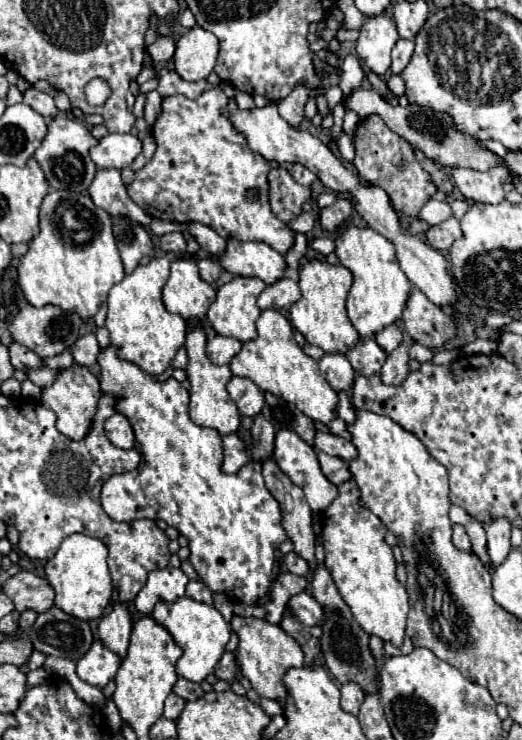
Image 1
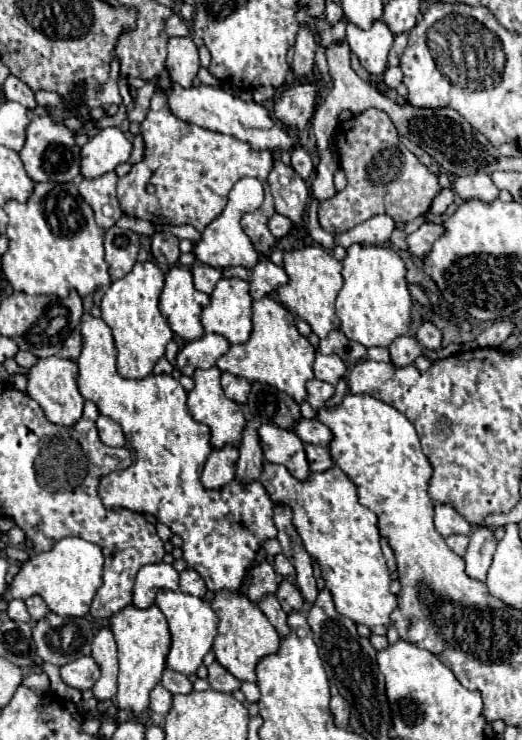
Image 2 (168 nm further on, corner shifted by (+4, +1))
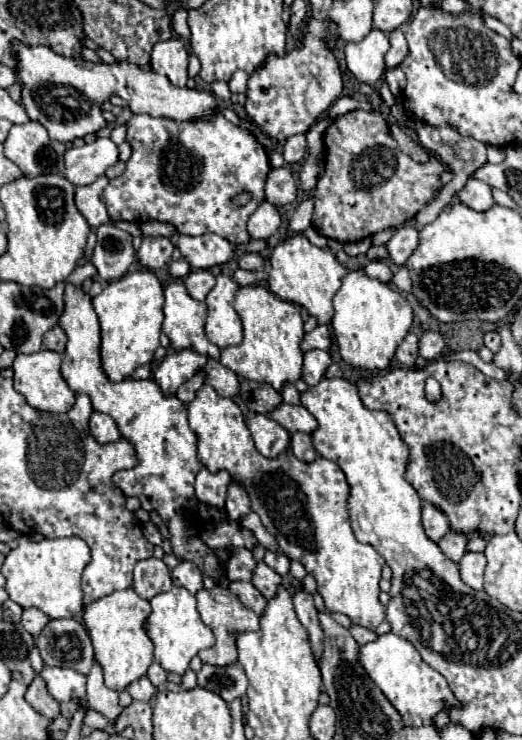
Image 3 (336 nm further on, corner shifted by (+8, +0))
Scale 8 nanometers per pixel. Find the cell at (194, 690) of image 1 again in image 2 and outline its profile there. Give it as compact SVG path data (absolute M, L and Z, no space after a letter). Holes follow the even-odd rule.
M165 670L161 684L171 692L171 694L189 694L193 690L191 680L185 674L179 674L175 670Z

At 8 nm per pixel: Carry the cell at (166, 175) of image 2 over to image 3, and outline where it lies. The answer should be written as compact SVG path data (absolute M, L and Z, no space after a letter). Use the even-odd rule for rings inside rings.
M221 113L219 115L211 115L211 119L195 119L195 123L179 123L179 121L173 121L173 119L163 119L163 117L151 117L151 115L133 115L127 123L127 137L125 141L131 145L131 157L127 161L127 171L117 177L117 179L111 179L109 185L105 187L105 205L107 205L107 211L109 211L109 217L111 221L131 221L131 223L143 223L143 221L151 221L151 219L157 219L157 221L163 221L163 223L171 223L177 227L179 233L183 235L205 235L205 233L217 233L221 237L225 237L227 241L231 243L247 243L249 241L249 233L247 233L247 219L249 215L261 205L261 201L265 199L265 193L263 193L263 187L265 187L265 179L267 179L267 173L271 171L271 165L269 165L269 157L267 157L267 151L265 147L255 139L255 135L243 127L237 127L233 125L231 121L227 121ZM239 193L251 193L251 201L247 205L235 205L231 197L239 195Z

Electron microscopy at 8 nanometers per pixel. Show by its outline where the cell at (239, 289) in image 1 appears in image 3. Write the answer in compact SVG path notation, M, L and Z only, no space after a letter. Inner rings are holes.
M225 275L215 277L215 287L209 291L207 303L207 323L205 333L211 343L219 349L239 345L243 340L243 328L239 315L233 309L235 293L239 285Z

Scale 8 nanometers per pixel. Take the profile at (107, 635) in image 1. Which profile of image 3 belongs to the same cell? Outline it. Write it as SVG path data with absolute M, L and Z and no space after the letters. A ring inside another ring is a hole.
M95 663L95 667L87 675L87 701L91 709L101 713L109 723L115 723L115 719L123 711L123 707L119 705L119 693L115 689L105 687L103 683L103 671L99 663Z

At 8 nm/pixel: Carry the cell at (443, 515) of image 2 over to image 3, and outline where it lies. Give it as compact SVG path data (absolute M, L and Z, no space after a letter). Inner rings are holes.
M423 503L421 507L421 525L431 541L439 541L451 529L447 517L431 503Z

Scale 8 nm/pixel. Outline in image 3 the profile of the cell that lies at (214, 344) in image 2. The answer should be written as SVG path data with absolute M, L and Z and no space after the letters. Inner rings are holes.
M173 351L153 369L153 381L165 395L175 395L175 391L185 381L189 381L205 363L207 357L199 355L197 351Z

